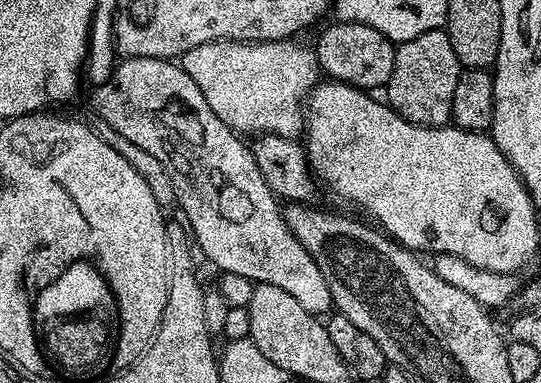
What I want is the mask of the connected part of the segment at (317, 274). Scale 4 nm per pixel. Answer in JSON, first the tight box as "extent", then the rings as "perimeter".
{"extent":[92,56,333,314],"perimeter":[[[133,56],[121,59],[116,65],[116,73],[92,96],[92,104],[93,113],[101,116],[110,126],[114,126],[114,130],[118,130],[118,134],[122,134],[122,138],[127,138],[130,142],[134,142],[134,146],[139,146],[140,149],[154,154],[154,158],[158,158],[158,162],[162,162],[162,166],[166,166],[172,179],[172,185],[176,187],[176,204],[179,211],[184,212],[186,218],[190,218],[191,239],[195,240],[196,247],[202,250],[202,254],[206,254],[211,267],[216,267],[216,270],[220,272],[242,274],[242,278],[250,278],[256,284],[278,286],[278,290],[286,290],[286,294],[290,294],[290,298],[298,298],[298,302],[302,302],[303,308],[308,312],[324,314],[333,307],[332,295],[326,284],[326,278],[322,278],[322,270],[318,270],[318,262],[314,262],[314,258],[310,258],[306,246],[302,246],[302,242],[298,242],[298,238],[294,238],[294,234],[286,226],[278,198],[272,193],[270,186],[266,186],[266,178],[262,178],[262,170],[258,170],[258,162],[254,162],[251,147],[247,143],[243,144],[240,141],[243,139],[233,132],[230,126],[226,126],[226,122],[222,122],[222,118],[218,118],[218,114],[214,114],[214,110],[210,110],[210,102],[206,102],[206,98],[202,98],[202,90],[198,90],[194,78],[190,78],[190,74],[186,74],[186,70],[180,67],[179,63],[158,58],[134,58]]]}

